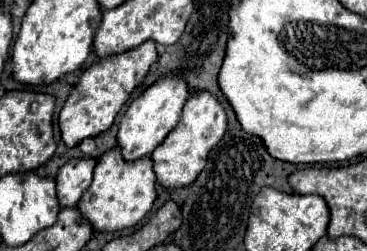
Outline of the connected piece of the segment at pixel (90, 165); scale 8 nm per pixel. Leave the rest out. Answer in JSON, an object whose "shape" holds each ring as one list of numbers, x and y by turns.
{"shape":[[72,158,66,162,56,176,56,196,62,208,74,208,92,182,96,160,92,158]]}

